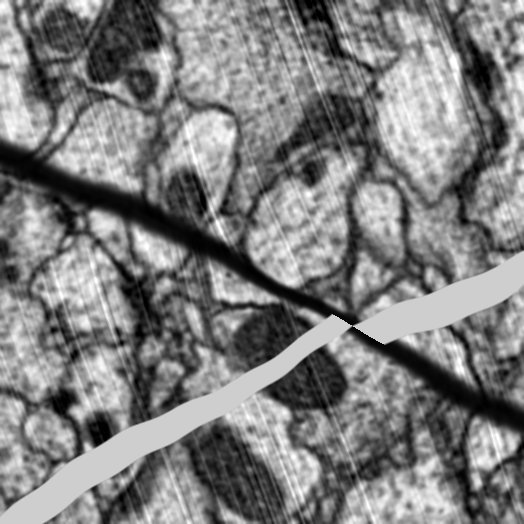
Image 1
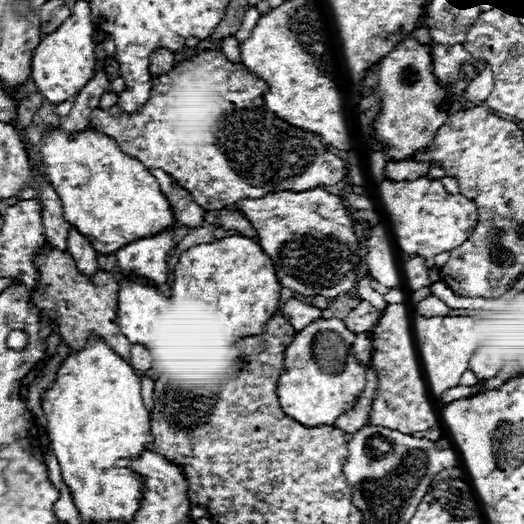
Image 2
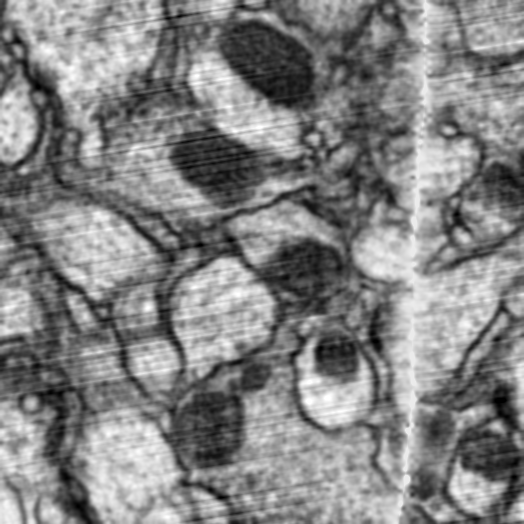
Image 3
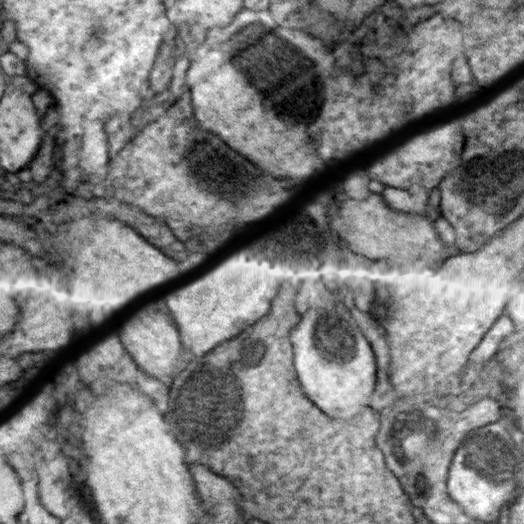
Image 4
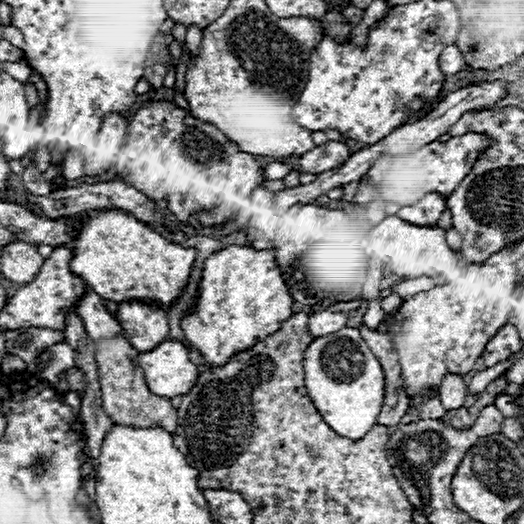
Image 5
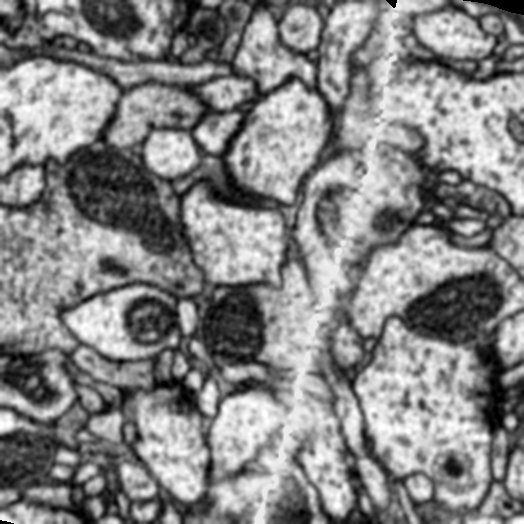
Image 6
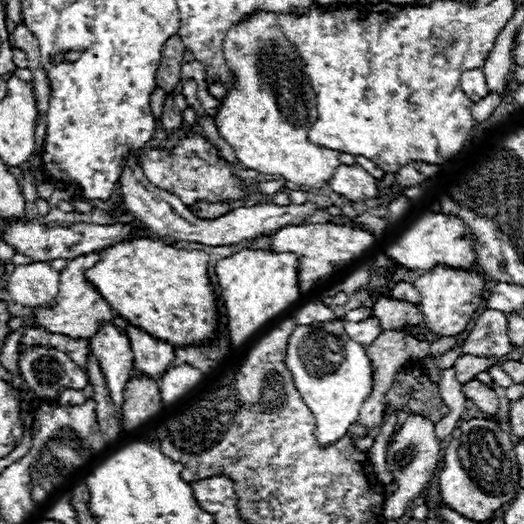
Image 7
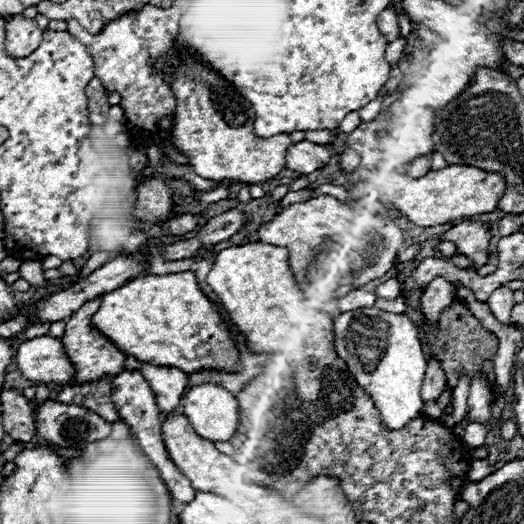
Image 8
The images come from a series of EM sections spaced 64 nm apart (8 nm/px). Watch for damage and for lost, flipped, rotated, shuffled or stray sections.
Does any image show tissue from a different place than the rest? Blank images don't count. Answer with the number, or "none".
none

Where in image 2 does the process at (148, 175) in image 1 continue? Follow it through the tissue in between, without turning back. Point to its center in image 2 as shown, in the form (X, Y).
(362, 345)

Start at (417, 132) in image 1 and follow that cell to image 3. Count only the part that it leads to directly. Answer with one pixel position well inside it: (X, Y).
(134, 484)

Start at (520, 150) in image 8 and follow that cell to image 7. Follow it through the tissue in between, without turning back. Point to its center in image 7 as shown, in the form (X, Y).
(486, 181)

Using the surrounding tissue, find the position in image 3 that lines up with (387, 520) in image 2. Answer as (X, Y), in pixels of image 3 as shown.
(426, 486)

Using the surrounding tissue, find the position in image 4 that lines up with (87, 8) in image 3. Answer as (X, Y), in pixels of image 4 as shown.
(86, 8)

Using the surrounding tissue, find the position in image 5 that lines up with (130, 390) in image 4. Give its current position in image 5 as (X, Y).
(140, 408)

